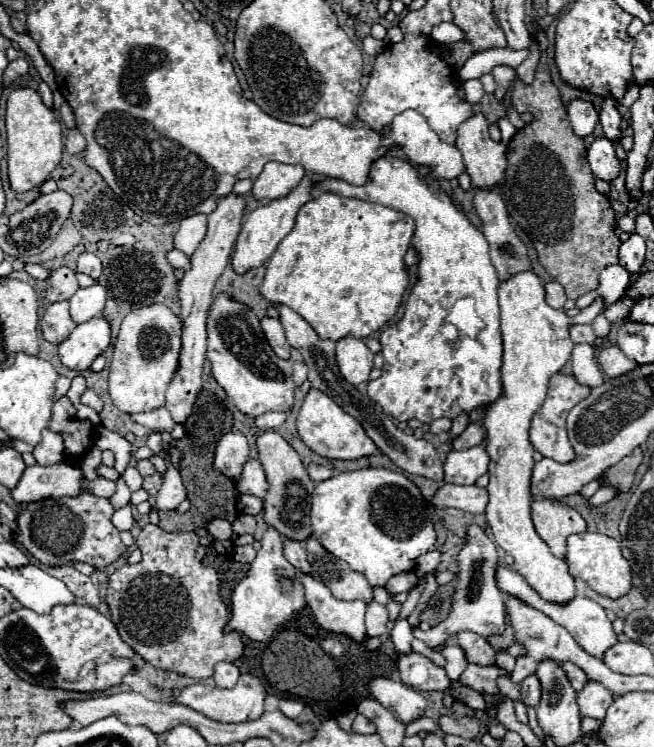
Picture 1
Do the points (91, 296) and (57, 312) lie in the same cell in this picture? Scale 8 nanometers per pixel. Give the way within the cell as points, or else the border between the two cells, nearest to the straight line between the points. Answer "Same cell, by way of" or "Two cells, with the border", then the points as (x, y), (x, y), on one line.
Two cells, with the border (69, 300), (70, 317), (72, 318), (72, 321), (74, 321), (74, 323), (77, 324)

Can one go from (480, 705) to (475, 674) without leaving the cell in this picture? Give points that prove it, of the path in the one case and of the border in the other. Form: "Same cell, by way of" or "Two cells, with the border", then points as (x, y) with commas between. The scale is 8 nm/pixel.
Two cells, with the border (459, 680), (459, 682), (463, 686), (468, 686), (470, 689), (476, 690), (478, 693), (481, 693), (484, 696)

